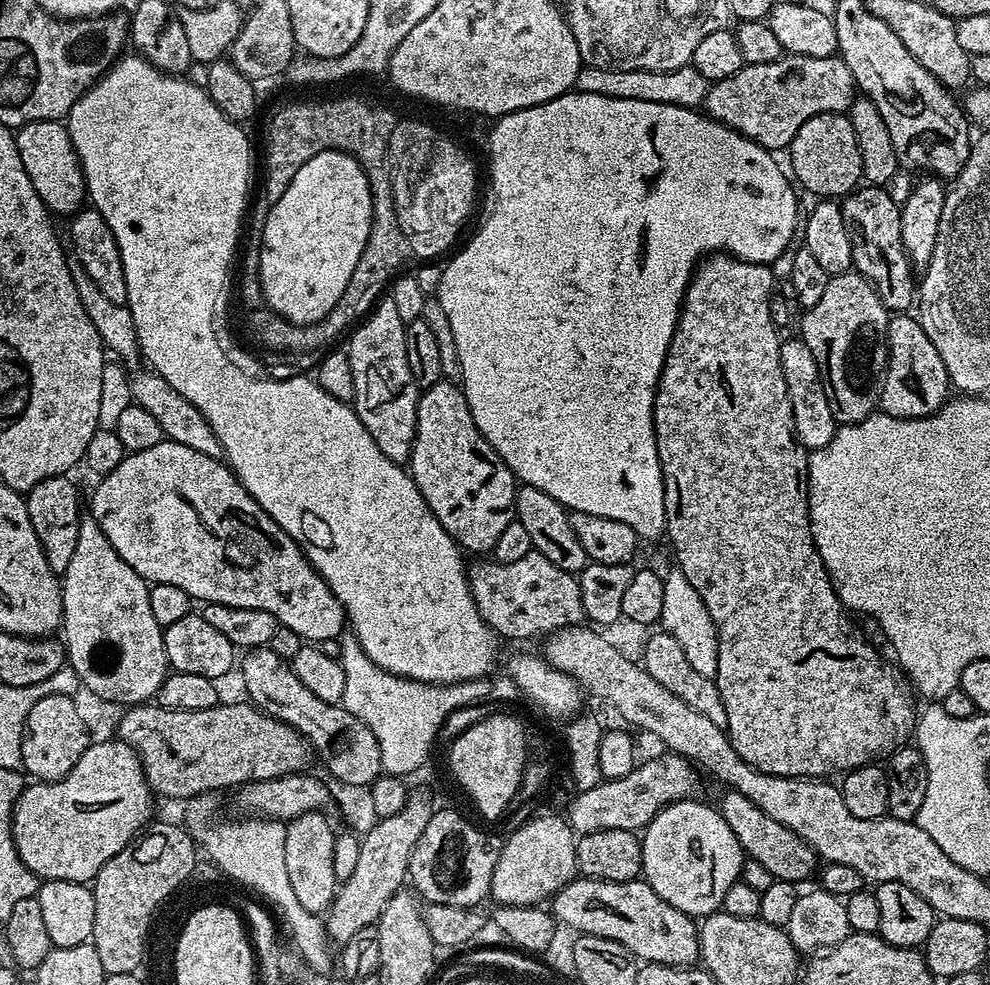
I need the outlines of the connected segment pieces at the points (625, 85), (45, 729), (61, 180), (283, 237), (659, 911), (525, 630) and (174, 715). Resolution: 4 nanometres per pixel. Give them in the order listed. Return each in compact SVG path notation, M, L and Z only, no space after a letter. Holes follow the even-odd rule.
M581 67L578 78L574 85L575 91L585 92L586 94L602 94L610 98L630 98L631 100L640 100L646 104L673 104L683 108L699 109L703 100L706 98L710 87L710 81L702 78L698 70L694 67L679 68L669 72L651 72L650 70L610 70L604 72L601 68Z
M50 694L35 702L24 724L21 744L23 771L36 782L61 780L74 770L78 758L87 750L90 737L85 723L77 713L73 697ZM29 772L29 773L28 773Z
M39 120L22 125L15 133L15 137L18 154L22 158L22 166L26 166L26 174L30 174L30 182L34 182L34 190L38 190L38 198L42 198L49 213L75 214L79 212L86 200L84 167L80 165L80 159L74 150L74 142L70 138L67 127L59 120Z
M329 150L314 154L309 161L306 162L298 174L290 182L290 186L282 193L282 198L278 198L278 202L274 202L267 209L265 218L264 233L261 240L261 264L260 264L260 286L263 296L263 303L269 304L273 308L272 312L277 317L286 318L289 325L313 326L320 320L327 318L330 310L334 310L334 306L338 302L338 298L342 298L342 294L346 290L346 282L350 282L350 274L354 274L354 266L358 266L358 258L362 258L362 250L366 250L366 242L370 238L370 230L372 229L372 187L368 181L368 175L364 173L364 167L357 162L356 158L349 152L337 152Z
M577 878L556 892L550 901L550 911L561 925L569 924L573 933L610 938L626 946L640 962L687 968L700 960L697 921L658 898L643 878L626 882Z
M530 550L525 556L507 562L491 562L492 564L476 564L467 569L468 585L476 603L476 609L482 619L492 627L497 637L508 640L528 640L531 636L547 637L549 632L557 632L563 628L579 625L585 619L580 593L580 581L566 570L558 570L550 558L540 552Z
M145 702L139 706L132 706L123 713L120 727L118 731L119 739L123 740L125 744L135 750L140 756L140 765L144 767L144 777L148 780L148 785L152 787L153 793L157 797L169 796L172 800L187 800L191 801L193 798L203 797L203 792L216 792L219 788L232 788L251 784L254 780L273 780L274 778L282 778L283 776L294 776L305 771L304 768L311 762L314 757L314 749L311 744L305 740L302 733L296 728L291 728L288 724L284 724L280 720L268 715L266 712L261 712L259 708L253 706L251 703L243 702L244 704L227 704L221 702L215 704L210 710L166 710L152 702Z

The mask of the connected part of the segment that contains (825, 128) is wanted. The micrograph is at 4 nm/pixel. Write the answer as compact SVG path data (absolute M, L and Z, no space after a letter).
M843 112L818 114L810 118L810 122L802 122L802 126L798 126L798 134L794 134L786 149L786 155L792 163L791 175L795 183L801 189L804 187L806 191L813 192L816 198L843 198L856 191L864 175L862 150L852 121Z

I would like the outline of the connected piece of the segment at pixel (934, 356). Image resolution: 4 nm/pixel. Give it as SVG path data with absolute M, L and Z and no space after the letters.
M912 314L893 315L888 322L888 362L882 373L879 411L907 420L932 416L949 396L948 371L938 350L934 350L934 342L926 338L919 319Z

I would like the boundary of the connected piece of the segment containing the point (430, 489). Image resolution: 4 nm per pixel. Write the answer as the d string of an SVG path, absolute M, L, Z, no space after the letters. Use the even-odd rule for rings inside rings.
M452 382L423 389L416 407L416 439L410 475L426 506L465 553L495 549L502 530L514 518L518 481L500 455L474 426L463 391ZM448 383L448 384L447 384Z

